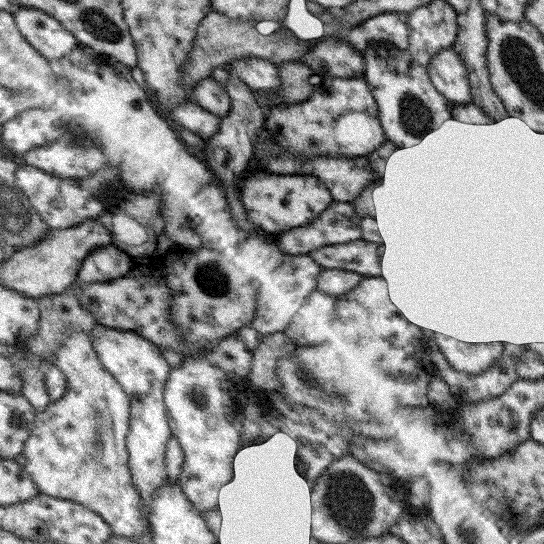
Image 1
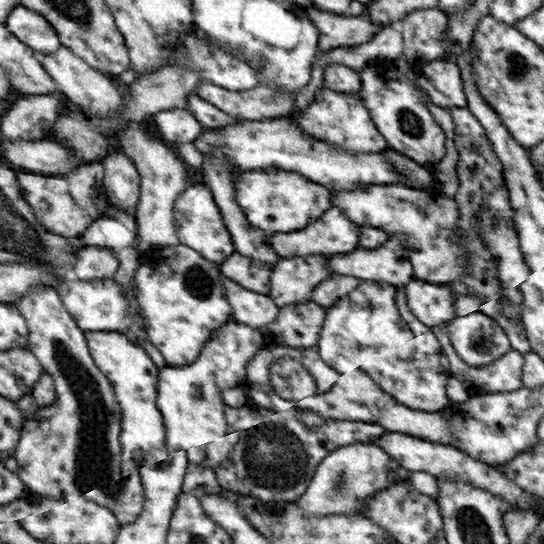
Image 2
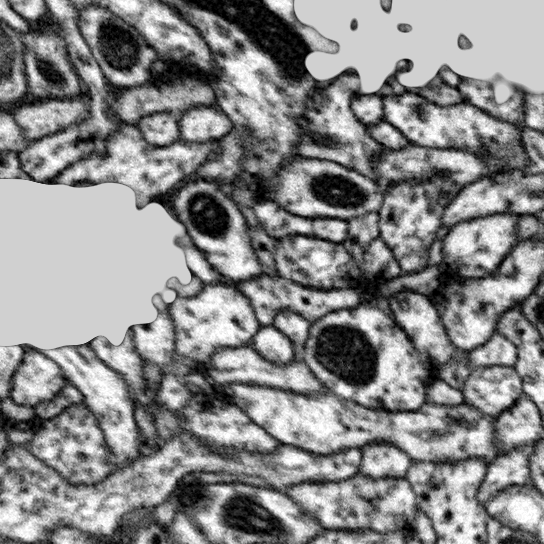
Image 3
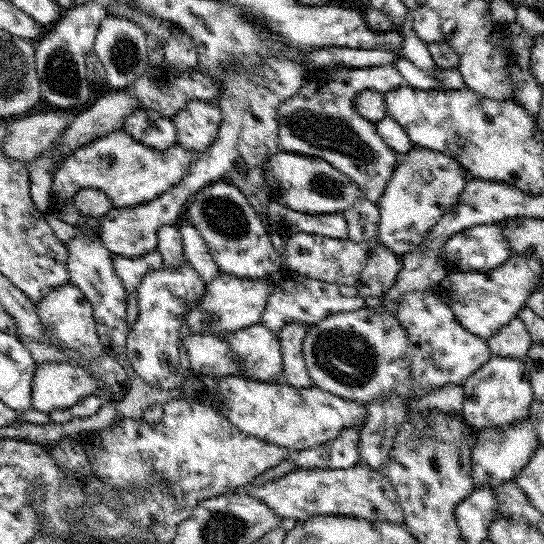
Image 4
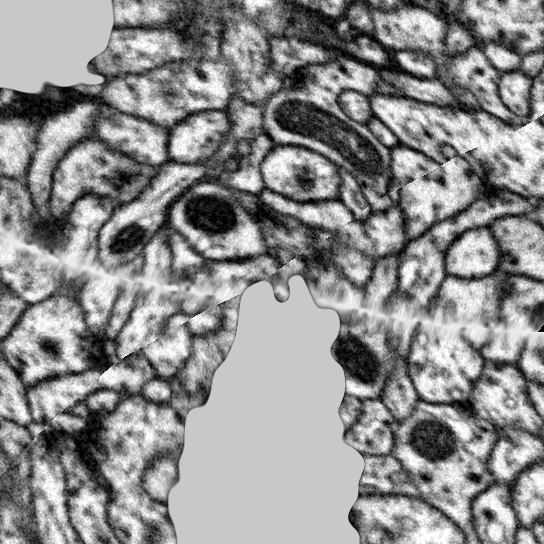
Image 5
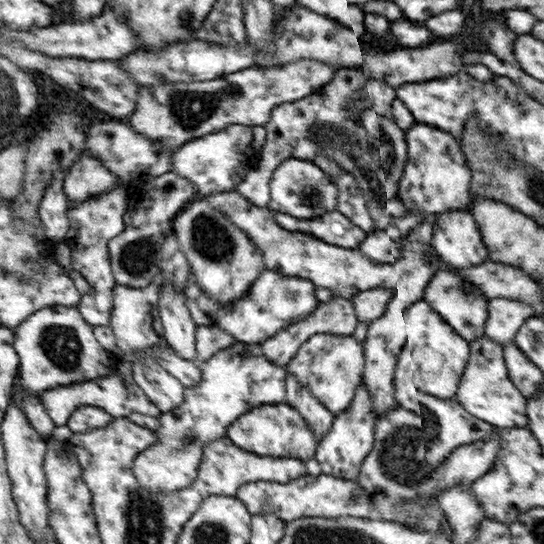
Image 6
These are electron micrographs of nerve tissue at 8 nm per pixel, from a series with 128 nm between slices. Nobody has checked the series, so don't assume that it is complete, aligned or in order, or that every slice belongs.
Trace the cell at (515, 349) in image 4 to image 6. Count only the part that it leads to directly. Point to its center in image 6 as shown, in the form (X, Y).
(505, 317)

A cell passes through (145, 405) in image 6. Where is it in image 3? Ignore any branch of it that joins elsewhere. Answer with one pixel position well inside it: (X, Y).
(39, 380)

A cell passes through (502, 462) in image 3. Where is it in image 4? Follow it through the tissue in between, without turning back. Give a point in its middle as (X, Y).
(473, 516)

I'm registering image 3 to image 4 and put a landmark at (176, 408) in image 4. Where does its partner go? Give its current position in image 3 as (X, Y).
(181, 402)

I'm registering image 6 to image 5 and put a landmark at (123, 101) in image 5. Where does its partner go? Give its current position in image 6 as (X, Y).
(142, 116)

